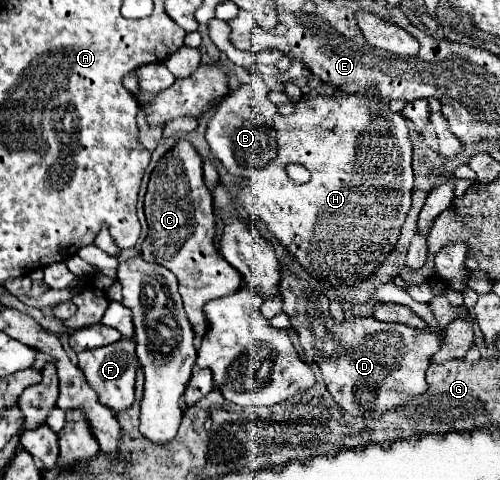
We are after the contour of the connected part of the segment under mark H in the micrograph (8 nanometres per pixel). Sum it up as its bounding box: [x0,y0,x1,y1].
[238,91,414,287]

